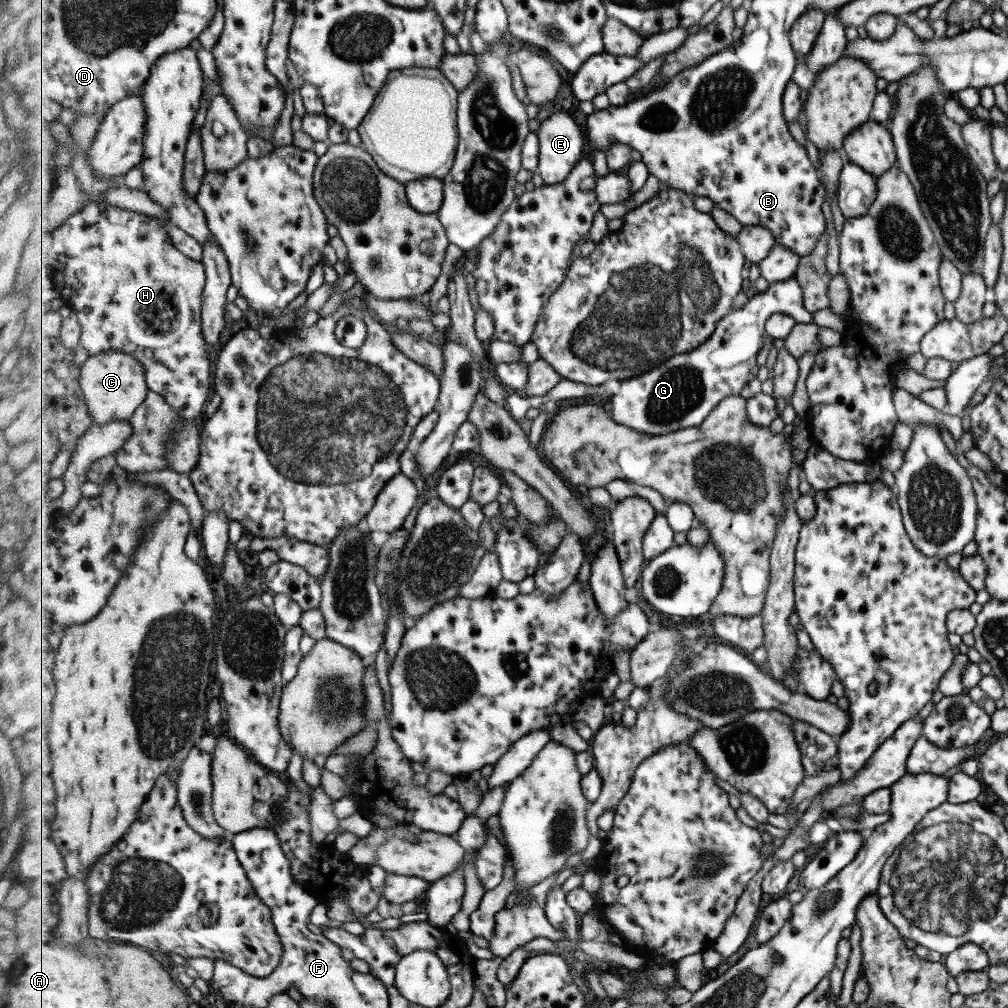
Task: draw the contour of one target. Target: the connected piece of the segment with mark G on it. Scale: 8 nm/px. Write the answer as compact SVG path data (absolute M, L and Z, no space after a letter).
M796 278L772 283L765 292L753 294L745 306L726 314L711 338L697 350L673 355L667 362L653 370L620 381L620 391L611 399L611 415L619 424L655 436L703 424L723 399L747 394L749 382L756 379L759 374L758 354L766 345L768 338L766 323L777 313L793 316L798 324L812 323L812 313L803 308L802 292Z

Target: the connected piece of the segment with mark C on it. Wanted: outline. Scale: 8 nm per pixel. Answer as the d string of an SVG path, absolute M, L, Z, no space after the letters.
M107 351L92 357L86 356L81 361L80 369L80 383L96 425L131 419L150 394L146 368L131 353Z

